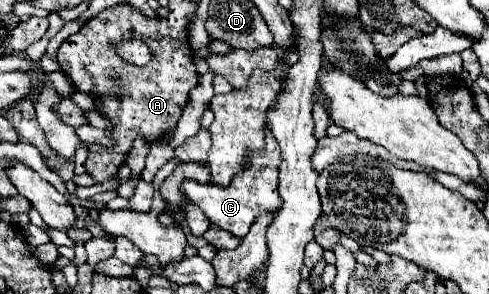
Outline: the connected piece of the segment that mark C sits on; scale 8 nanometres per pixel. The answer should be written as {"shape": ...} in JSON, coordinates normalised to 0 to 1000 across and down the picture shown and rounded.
{"shape":[[[546,418],[542,432],[542,507],[521,520],[521,514],[509,514],[505,520],[505,554],[509,568],[489,582],[485,595],[476,595],[468,636],[444,636],[444,629],[411,629],[403,616],[374,616],[366,650],[382,670],[387,690],[403,697],[419,738],[431,752],[431,765],[448,772],[448,779],[460,779],[468,793],[476,793],[481,806],[501,806],[513,759],[521,752],[526,731],[534,724],[562,724],[575,711],[575,670],[571,670],[571,650],[566,650],[566,588],[571,588],[571,548],[575,548],[575,520],[571,520],[571,493],[562,480],[562,466],[554,459],[554,432]]]}

